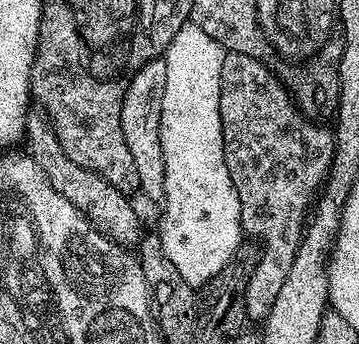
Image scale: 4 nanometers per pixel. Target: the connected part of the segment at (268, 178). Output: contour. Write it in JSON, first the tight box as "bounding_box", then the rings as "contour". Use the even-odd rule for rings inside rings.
{"bounding_box":[219,52,335,322],"contour":[[[226,52],[219,94],[219,118],[223,130],[225,161],[231,174],[231,182],[239,194],[241,227],[248,235],[250,232],[251,235],[258,236],[253,238],[260,242],[261,260],[251,274],[245,295],[245,311],[252,319],[254,316],[257,322],[264,321],[271,306],[275,306],[275,297],[279,295],[283,282],[287,282],[287,273],[291,270],[291,262],[295,262],[295,254],[299,250],[307,225],[305,214],[308,210],[310,213],[311,203],[329,175],[335,147],[335,132],[332,127],[309,128],[309,124],[305,124],[305,120],[301,120],[301,116],[297,116],[293,108],[289,108],[285,92],[277,88],[279,75],[276,71],[272,72],[269,66],[266,61],[256,60],[247,54]]]}

